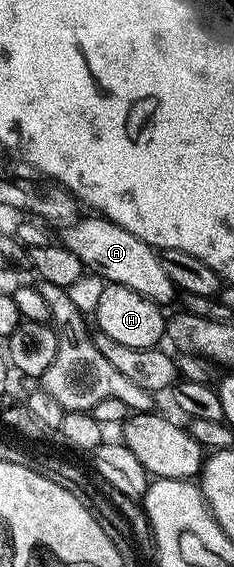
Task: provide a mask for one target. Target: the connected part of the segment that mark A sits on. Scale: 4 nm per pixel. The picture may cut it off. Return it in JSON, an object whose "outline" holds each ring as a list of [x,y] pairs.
{"outline":[[[88,215],[90,217],[79,218],[73,225],[67,225],[61,230],[61,244],[69,248],[80,259],[80,263],[87,270],[90,269],[98,277],[103,277],[103,282],[112,285],[123,285],[148,299],[157,301],[159,305],[166,307],[176,290],[172,279],[160,267],[160,259],[153,245],[144,243],[132,235],[132,231],[124,231],[116,223],[100,215]]]}

